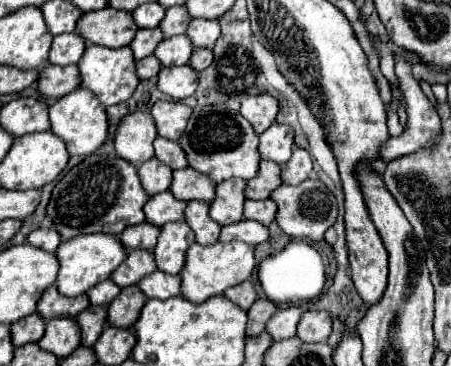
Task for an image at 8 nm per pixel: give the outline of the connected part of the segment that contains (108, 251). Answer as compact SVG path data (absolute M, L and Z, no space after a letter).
M88 234L88 236L76 236L72 240L64 240L58 250L56 258L60 262L60 270L56 276L56 286L62 296L78 296L84 294L94 284L108 280L112 270L120 266L120 262L126 258L126 250L120 244L116 236L110 234Z

